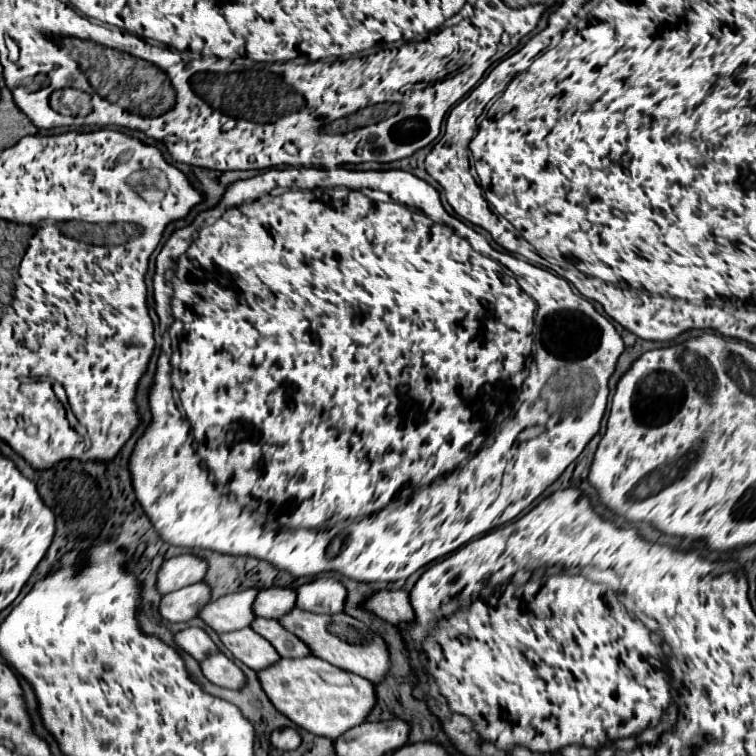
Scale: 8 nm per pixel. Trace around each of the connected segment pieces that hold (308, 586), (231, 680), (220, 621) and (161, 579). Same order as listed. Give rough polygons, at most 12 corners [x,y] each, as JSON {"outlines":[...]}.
{"outlines":[[[333,577],[295,587],[297,607],[339,613],[347,595]],[[223,653],[199,663],[203,675],[225,689],[241,689],[245,675]],[[257,589],[229,593],[197,617],[215,633],[249,627]],[[195,555],[167,559],[157,591],[167,595],[203,581],[207,563]]]}

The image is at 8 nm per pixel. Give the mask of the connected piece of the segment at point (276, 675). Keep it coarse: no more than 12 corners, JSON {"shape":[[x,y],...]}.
{"shape":[[309,655],[259,669],[281,715],[335,739],[365,721],[373,683]]}

